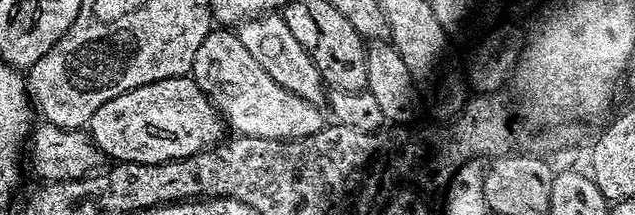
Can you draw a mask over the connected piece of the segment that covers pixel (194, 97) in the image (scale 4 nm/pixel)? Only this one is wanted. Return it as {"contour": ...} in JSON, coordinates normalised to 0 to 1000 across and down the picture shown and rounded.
{"contour":[[[293,353],[244,372],[169,465],[140,544],[137,619],[167,740],[236,772],[328,698],[356,637],[357,586],[335,470]]]}

